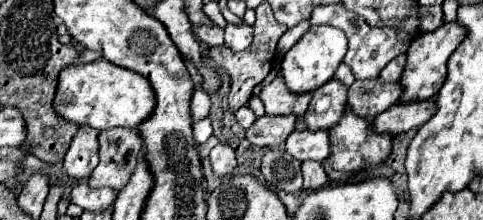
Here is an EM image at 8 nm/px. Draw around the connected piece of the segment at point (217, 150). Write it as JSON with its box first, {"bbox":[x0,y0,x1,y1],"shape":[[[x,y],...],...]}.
{"bbox":[211,142,237,176],"shape":[[[219,142],[219,144],[211,150],[211,166],[213,166],[213,172],[215,172],[217,176],[225,176],[225,174],[233,172],[233,168],[237,166],[233,146],[227,144],[227,142]]]}

